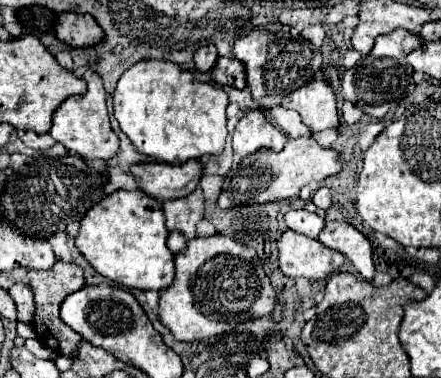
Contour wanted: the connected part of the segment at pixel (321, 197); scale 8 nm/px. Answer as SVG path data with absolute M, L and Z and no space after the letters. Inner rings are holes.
M319 187L311 201L317 205L317 209L329 209L331 207L331 191L327 187Z

